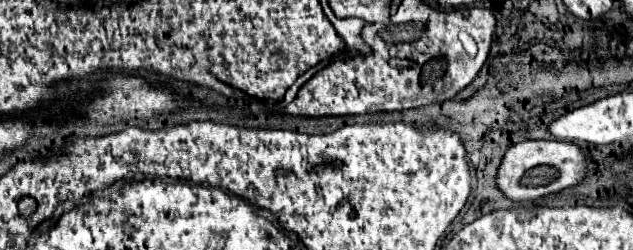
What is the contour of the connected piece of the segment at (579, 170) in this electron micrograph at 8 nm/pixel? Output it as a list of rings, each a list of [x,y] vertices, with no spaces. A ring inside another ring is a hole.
[[[556,139],[548,141],[522,141],[512,145],[498,167],[496,187],[510,201],[534,201],[538,197],[558,193],[566,187],[582,183],[586,177],[586,159],[580,147]]]

